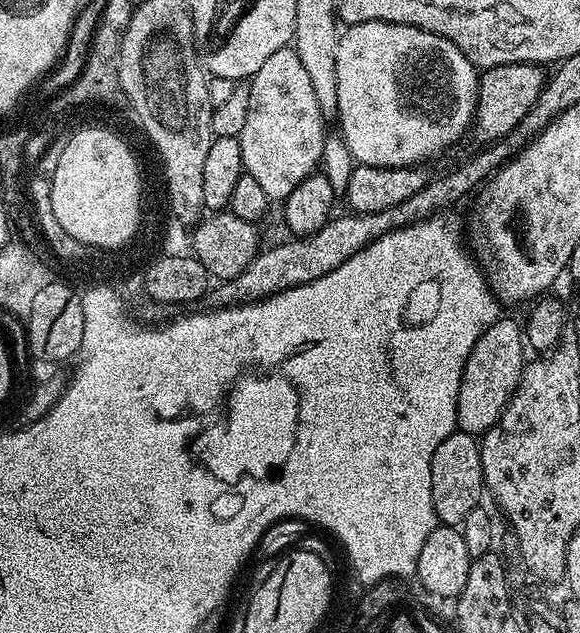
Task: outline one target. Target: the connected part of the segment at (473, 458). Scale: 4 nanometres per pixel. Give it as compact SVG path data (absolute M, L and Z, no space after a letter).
M458 430L449 434L437 450L433 450L431 463L431 489L433 490L433 510L435 519L443 526L462 525L469 510L480 507L482 496L485 496L483 471L481 470L481 454L479 440L468 432Z

